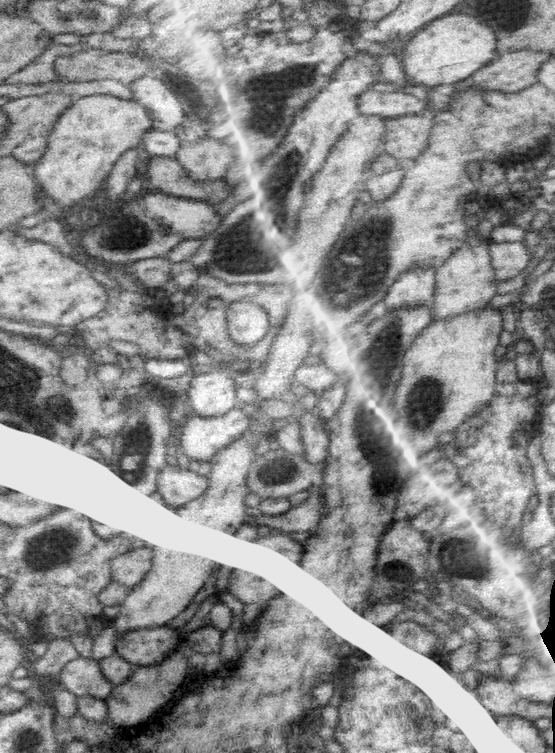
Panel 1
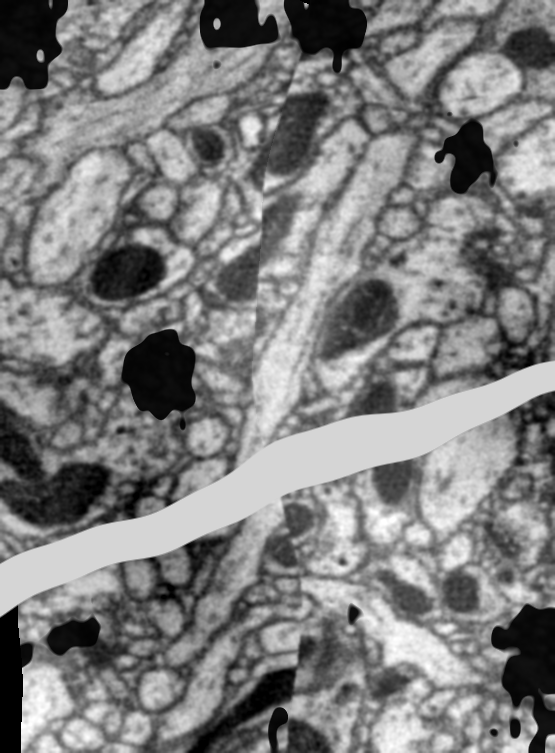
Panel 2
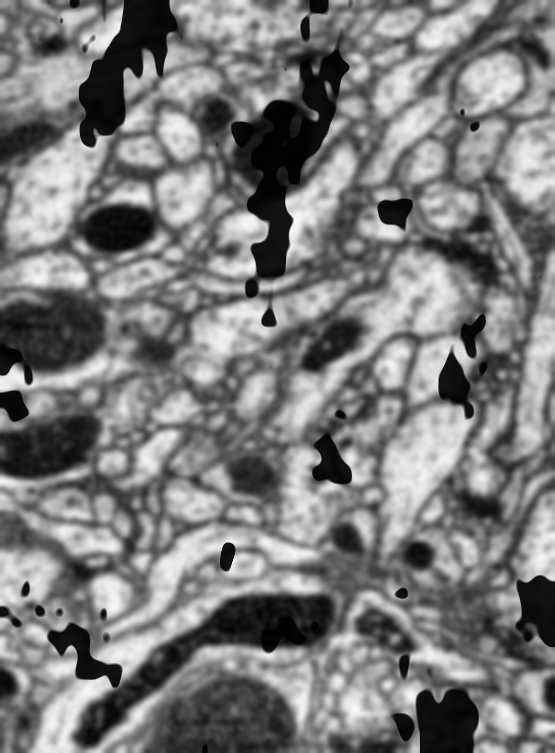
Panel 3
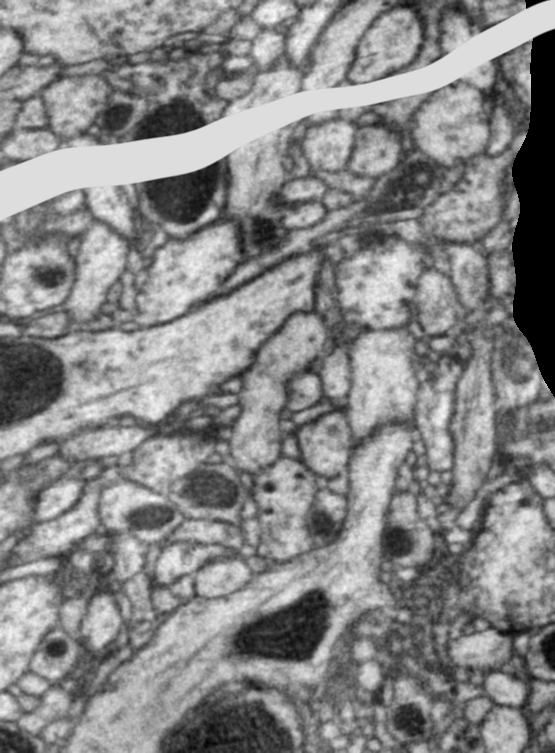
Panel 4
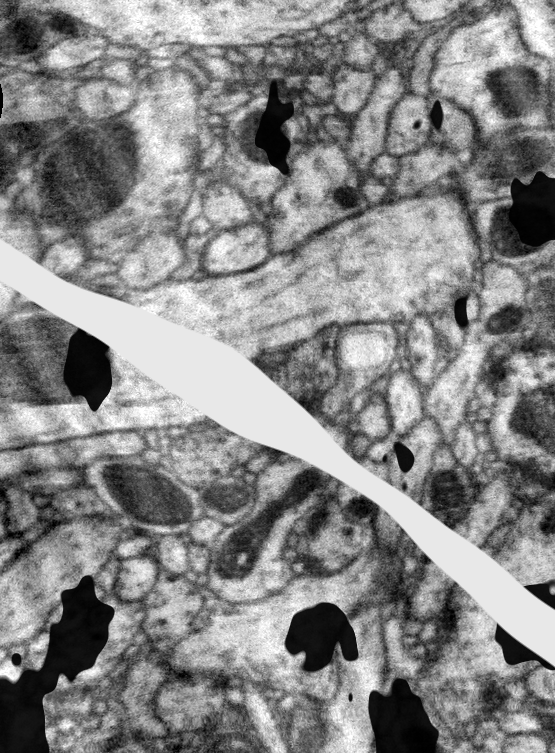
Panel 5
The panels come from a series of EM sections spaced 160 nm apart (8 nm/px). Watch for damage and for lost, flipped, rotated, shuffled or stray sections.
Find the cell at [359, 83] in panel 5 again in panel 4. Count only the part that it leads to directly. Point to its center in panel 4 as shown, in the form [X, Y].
[270, 43]

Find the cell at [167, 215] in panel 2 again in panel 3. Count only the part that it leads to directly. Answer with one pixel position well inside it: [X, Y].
[144, 152]

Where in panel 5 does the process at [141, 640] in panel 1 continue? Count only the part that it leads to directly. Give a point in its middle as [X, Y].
[136, 578]

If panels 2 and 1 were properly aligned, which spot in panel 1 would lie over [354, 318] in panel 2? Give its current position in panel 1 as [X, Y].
[343, 290]

